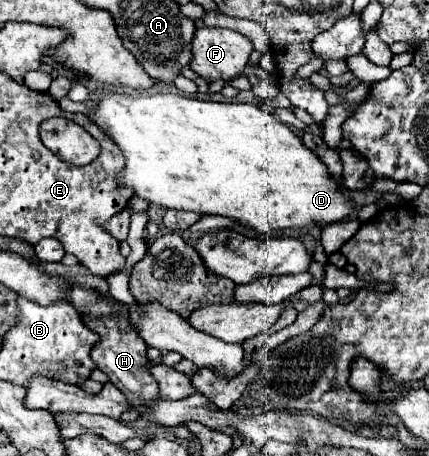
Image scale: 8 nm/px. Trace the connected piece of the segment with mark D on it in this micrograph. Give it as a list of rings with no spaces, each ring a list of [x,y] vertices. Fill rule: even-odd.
[[[110,93],[96,103],[88,103],[88,109],[88,119],[106,131],[124,155],[118,183],[134,189],[134,195],[148,203],[206,215],[226,215],[262,233],[270,229],[306,227],[320,221],[334,223],[352,211],[352,203],[344,197],[344,187],[330,177],[328,167],[286,123],[252,103],[214,103],[174,93]]]

